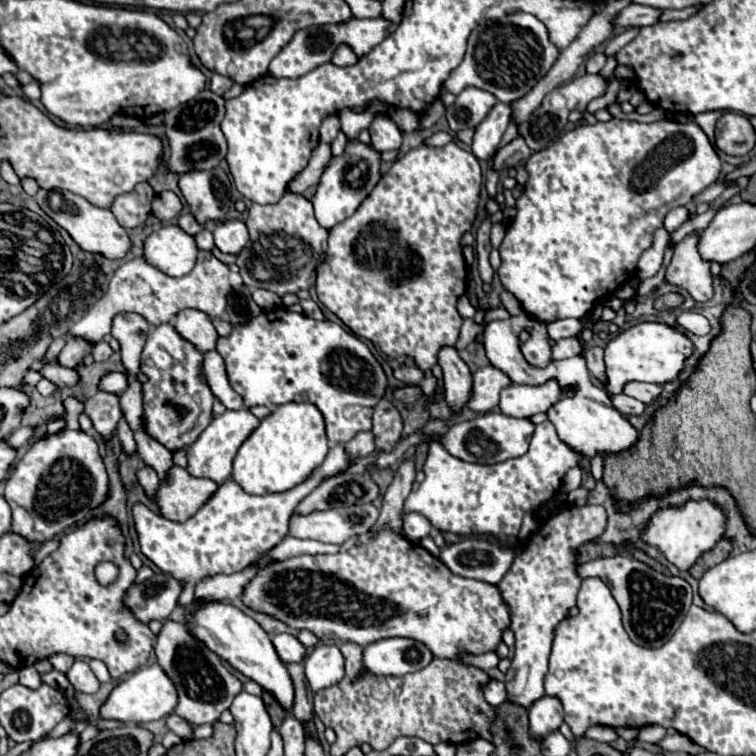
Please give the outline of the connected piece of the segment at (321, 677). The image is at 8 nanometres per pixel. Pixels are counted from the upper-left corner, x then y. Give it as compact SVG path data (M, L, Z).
M320 644L312 650L304 664L306 680L312 692L334 686L344 678L344 656L336 644Z

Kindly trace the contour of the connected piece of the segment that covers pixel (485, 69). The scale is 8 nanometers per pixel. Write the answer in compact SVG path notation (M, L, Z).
M512 12L498 20L486 20L468 36L468 66L452 70L448 80L442 84L442 92L460 94L466 86L474 86L508 104L528 94L530 88L546 76L558 56L560 50L550 42L546 26L536 16Z

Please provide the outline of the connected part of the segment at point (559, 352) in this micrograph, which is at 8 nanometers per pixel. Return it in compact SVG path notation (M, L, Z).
M564 338L564 340L558 340L556 346L552 348L552 358L554 360L564 360L564 358L578 356L580 352L582 352L582 346L580 346L578 338Z

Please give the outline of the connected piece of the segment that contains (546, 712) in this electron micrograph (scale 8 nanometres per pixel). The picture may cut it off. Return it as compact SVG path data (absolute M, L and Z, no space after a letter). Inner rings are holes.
M544 696L536 700L528 710L528 732L534 740L544 740L548 734L558 730L562 722L562 706L556 698Z

